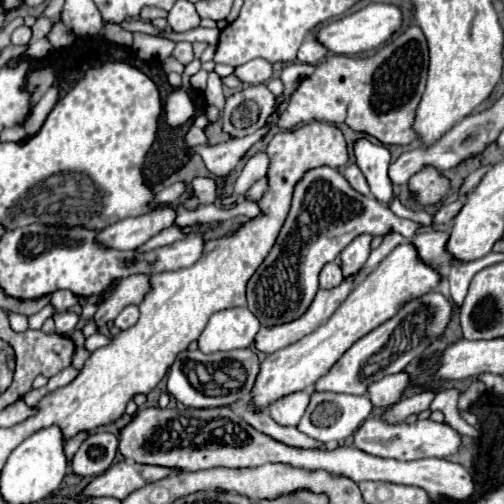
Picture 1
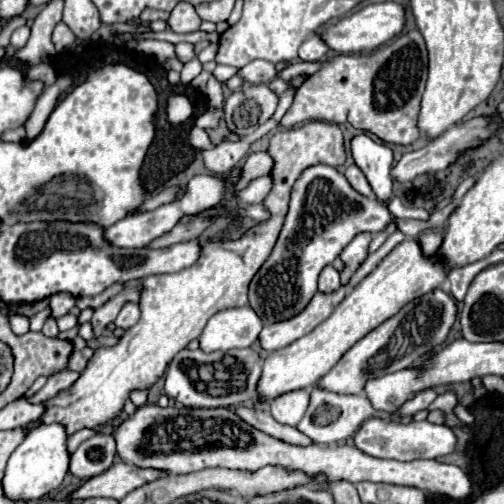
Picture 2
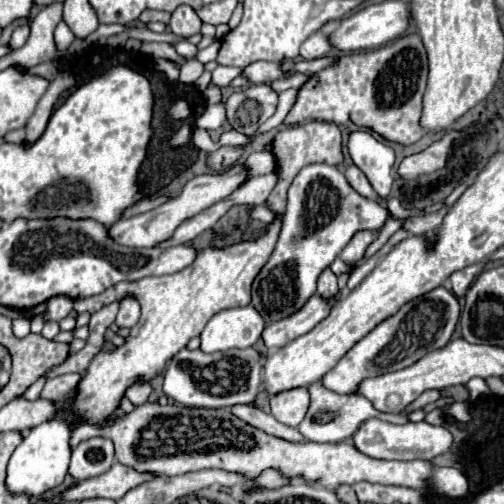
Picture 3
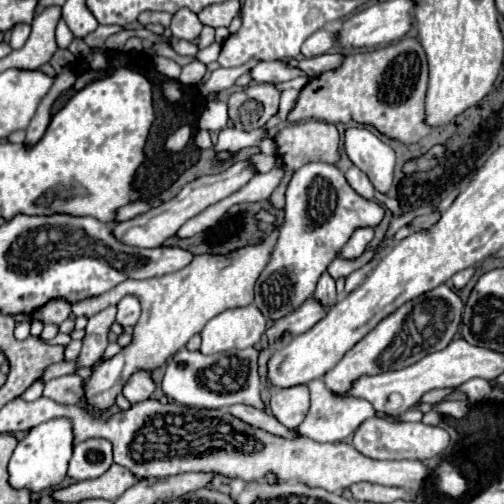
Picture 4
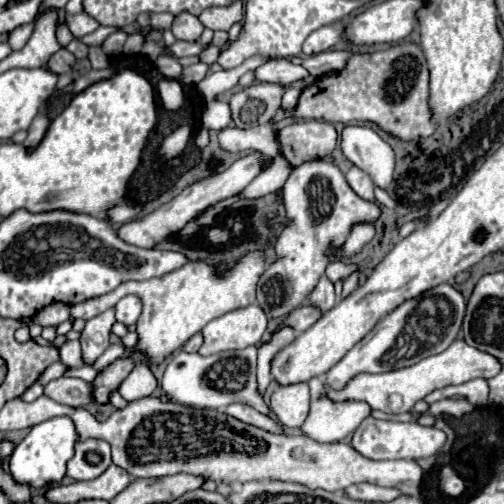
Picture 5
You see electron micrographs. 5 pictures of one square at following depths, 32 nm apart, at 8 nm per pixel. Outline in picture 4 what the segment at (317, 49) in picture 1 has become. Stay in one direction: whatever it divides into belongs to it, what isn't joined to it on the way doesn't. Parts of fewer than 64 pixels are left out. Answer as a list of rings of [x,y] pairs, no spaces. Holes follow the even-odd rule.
[[[318,30],[302,44],[302,56],[312,58],[312,56],[326,54],[326,52],[330,52],[334,48],[334,44],[336,44],[336,40],[334,40],[332,30]]]

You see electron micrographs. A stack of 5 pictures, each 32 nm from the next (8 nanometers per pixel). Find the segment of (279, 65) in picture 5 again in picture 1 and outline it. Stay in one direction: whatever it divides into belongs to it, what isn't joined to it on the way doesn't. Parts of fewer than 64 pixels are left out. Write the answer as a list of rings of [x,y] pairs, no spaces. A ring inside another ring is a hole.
[[[250,60],[248,64],[240,64],[234,68],[234,76],[244,84],[262,84],[272,76],[272,64],[268,60]]]

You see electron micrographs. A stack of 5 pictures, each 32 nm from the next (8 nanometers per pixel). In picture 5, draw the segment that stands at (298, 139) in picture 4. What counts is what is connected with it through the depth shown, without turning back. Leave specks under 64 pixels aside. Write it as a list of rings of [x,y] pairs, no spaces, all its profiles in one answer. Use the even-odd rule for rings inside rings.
[[[296,120],[278,130],[278,142],[282,148],[282,156],[288,160],[292,168],[296,168],[310,160],[332,160],[332,152],[338,140],[328,140],[326,124],[316,124],[314,120]]]

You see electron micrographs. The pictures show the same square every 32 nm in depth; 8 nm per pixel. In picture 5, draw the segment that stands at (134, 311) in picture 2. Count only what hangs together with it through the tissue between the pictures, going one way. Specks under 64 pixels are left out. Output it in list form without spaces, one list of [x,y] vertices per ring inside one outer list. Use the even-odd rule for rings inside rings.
[[[124,296],[116,306],[116,320],[126,324],[126,326],[132,326],[138,322],[140,318],[140,312],[142,312],[142,304],[140,304],[140,298],[138,296]]]

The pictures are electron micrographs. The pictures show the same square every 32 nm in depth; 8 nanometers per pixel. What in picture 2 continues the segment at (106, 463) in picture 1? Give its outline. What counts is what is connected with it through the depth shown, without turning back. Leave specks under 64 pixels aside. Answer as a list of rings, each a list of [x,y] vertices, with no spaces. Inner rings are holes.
[[[96,434],[80,444],[70,458],[70,472],[78,478],[92,478],[106,472],[116,454],[116,440],[112,434]]]

